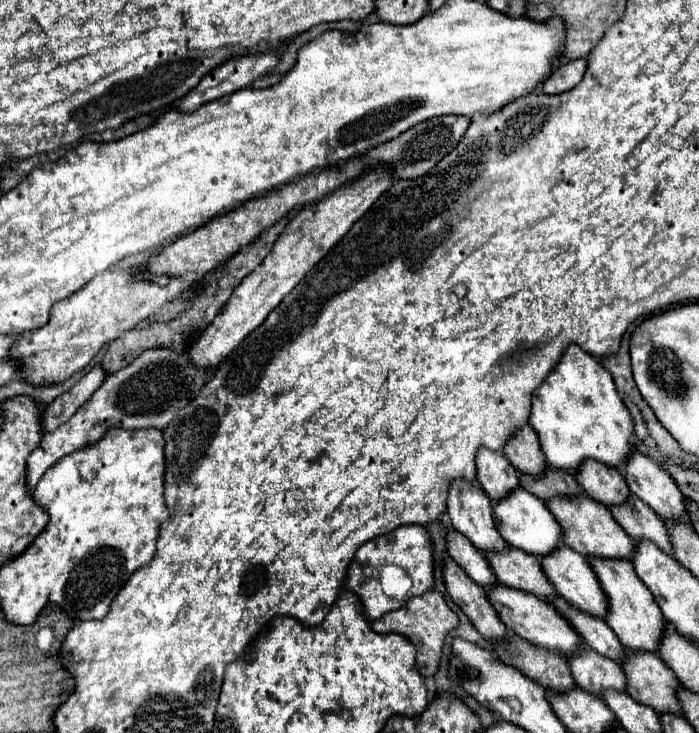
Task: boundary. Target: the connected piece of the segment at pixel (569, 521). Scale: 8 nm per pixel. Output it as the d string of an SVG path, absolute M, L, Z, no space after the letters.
M583 494L583 498L553 498L547 502L547 506L561 524L565 544L575 552L579 552L581 556L605 558L605 560L633 560L637 552L633 538L625 534L625 530L613 518L611 510L601 506L599 502L593 502L589 496Z

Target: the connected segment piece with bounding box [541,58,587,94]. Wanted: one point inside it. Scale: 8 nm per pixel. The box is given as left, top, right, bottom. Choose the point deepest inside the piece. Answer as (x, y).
(570, 74)

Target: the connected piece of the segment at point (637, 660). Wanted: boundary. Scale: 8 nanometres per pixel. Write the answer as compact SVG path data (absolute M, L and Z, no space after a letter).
M627 650L627 658L625 658L623 672L627 676L627 694L635 702L645 704L645 706L651 706L659 714L683 716L681 702L679 702L679 696L677 696L679 690L681 690L681 682L677 680L677 676L673 674L673 670L669 670L669 666L657 654Z

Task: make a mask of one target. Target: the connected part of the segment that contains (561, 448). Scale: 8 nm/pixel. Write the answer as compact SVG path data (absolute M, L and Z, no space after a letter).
M571 344L565 350L559 364L533 392L531 404L529 424L539 434L547 464L555 470L577 474L579 466L589 458L623 470L625 462L635 452L635 446L631 444L635 422L621 400L611 374L577 344Z

